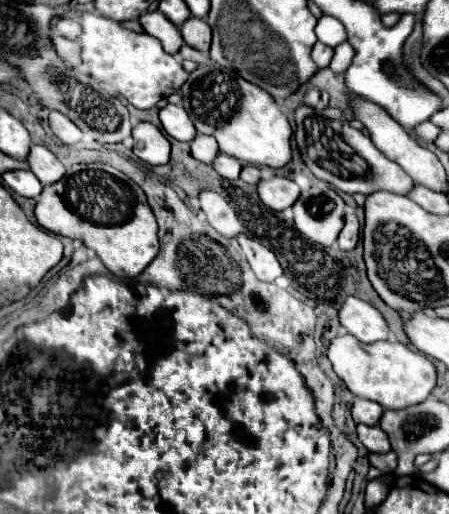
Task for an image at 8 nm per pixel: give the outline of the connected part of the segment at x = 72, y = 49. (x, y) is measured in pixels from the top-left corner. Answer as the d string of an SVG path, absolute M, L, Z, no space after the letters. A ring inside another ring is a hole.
M53 35L51 41L53 41L55 51L59 53L59 57L61 57L65 63L69 63L69 65L73 65L73 67L75 67L75 65L81 65L81 61L79 61L79 43L77 43L77 41L65 39L65 37L61 37L61 35Z

